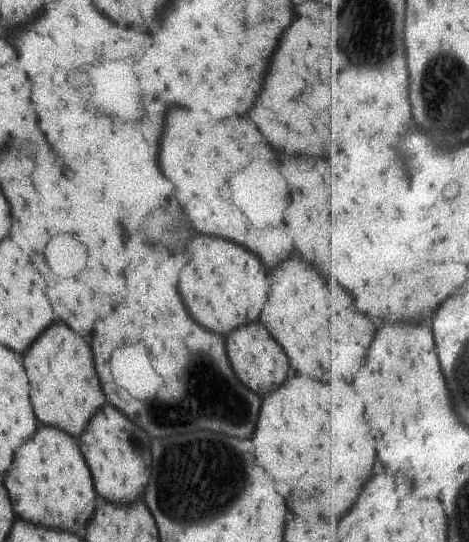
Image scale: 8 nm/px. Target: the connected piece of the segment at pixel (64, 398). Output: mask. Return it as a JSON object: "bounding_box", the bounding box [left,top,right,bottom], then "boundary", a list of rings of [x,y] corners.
{"bounding_box":[24,323,107,438],"boundary":[[[52,323],[24,353],[24,369],[30,383],[30,405],[40,423],[58,427],[77,438],[89,419],[107,399],[98,383],[88,343],[66,325]]]}

